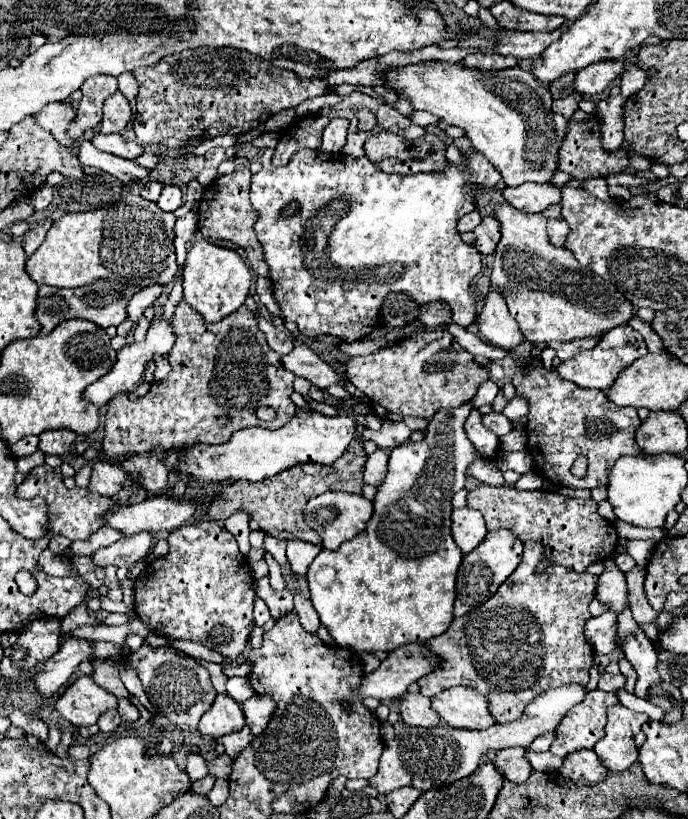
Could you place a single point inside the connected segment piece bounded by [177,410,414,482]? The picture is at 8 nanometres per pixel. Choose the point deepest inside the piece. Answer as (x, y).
(253, 454)

